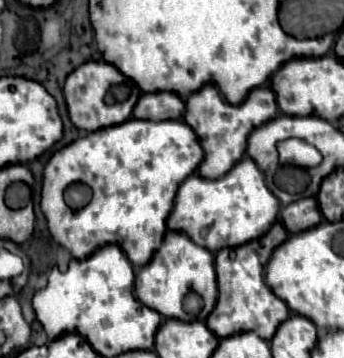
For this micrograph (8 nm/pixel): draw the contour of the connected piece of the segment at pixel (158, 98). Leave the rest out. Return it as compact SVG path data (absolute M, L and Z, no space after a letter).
M143 93L133 109L133 117L163 121L163 119L181 119L185 103L177 93Z

